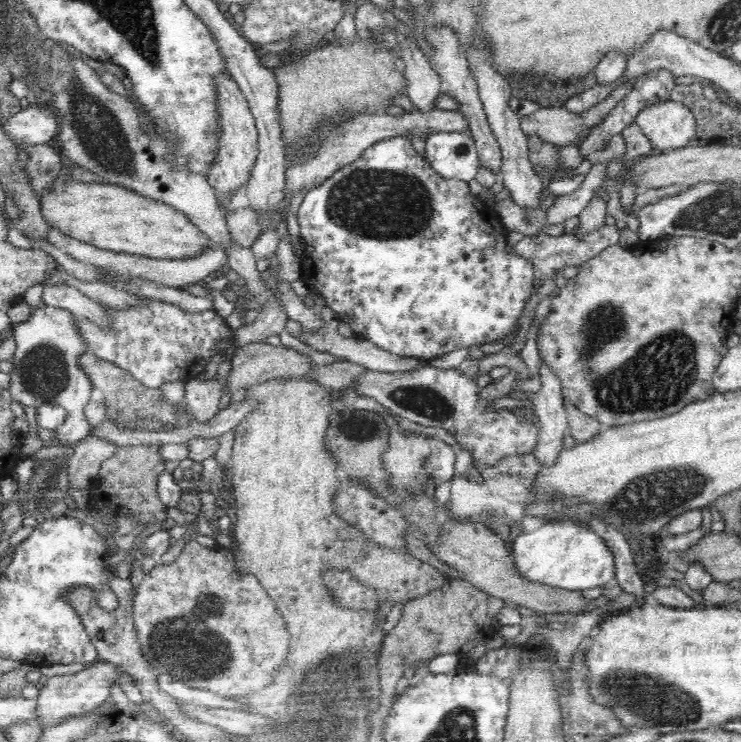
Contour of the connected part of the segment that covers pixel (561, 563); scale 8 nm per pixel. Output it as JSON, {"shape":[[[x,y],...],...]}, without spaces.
{"shape":[[[548,522],[533,532],[519,534],[512,548],[516,571],[534,583],[570,591],[613,584],[615,564],[612,550],[600,534],[594,534],[590,526],[580,522]]]}

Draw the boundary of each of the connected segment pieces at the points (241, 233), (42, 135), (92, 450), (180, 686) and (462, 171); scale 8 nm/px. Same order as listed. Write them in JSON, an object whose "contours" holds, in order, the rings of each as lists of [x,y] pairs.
{"contours":[[[[241,208],[227,216],[230,239],[241,247],[250,247],[260,235],[262,224],[253,209]]],[[[27,107],[2,121],[3,132],[20,149],[52,144],[59,132],[57,112]]],[[[88,435],[79,440],[69,457],[69,484],[77,490],[89,489],[90,482],[100,470],[100,464],[114,456],[119,444],[105,438]]],[[[168,673],[158,675],[156,683],[162,691],[174,697],[181,704],[195,703],[210,708],[234,710],[234,708],[230,708],[230,704],[226,704],[226,700],[222,700],[222,696],[208,690],[200,690],[198,688],[186,686],[186,684],[174,680]]],[[[436,132],[424,142],[423,160],[440,176],[474,180],[481,165],[474,140],[460,132]]]]}

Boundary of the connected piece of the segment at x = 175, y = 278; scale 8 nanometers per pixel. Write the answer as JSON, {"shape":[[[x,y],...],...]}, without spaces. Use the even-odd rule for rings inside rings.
{"shape":[[[50,227],[49,242],[77,262],[96,266],[99,272],[103,272],[102,283],[124,290],[127,284],[134,279],[146,279],[177,289],[186,288],[194,283],[204,285],[207,280],[214,276],[214,273],[228,264],[228,250],[225,250],[223,246],[213,246],[212,244],[208,248],[204,248],[198,257],[191,257],[190,259],[148,259],[148,257],[141,255],[126,255],[125,253],[96,248],[94,245],[80,242],[60,232],[60,230],[54,229],[54,227]]]}

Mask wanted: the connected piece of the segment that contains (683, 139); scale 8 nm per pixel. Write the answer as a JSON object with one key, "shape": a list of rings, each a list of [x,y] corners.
{"shape":[[[672,100],[642,107],[634,122],[660,150],[688,147],[688,140],[697,132],[694,113],[684,103]]]}

